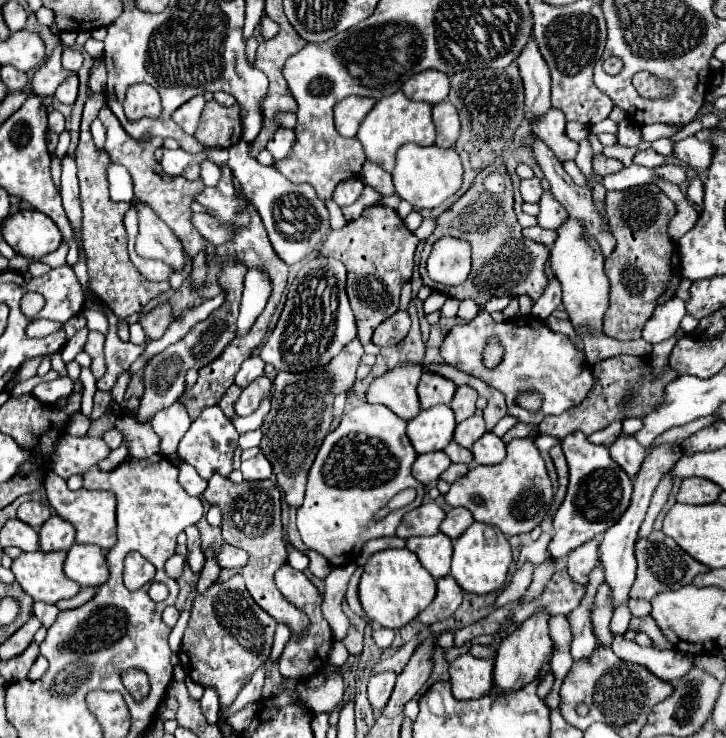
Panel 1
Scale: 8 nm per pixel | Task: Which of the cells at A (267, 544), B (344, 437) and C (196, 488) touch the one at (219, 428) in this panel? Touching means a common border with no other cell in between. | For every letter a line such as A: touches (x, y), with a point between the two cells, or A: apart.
A: touches (218, 474)
B: apart
C: touches (196, 470)

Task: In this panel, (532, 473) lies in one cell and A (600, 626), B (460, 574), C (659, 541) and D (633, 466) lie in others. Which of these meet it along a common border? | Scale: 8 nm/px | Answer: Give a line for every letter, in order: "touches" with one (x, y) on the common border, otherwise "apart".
A: apart
B: touches (493, 525)
C: apart
D: apart

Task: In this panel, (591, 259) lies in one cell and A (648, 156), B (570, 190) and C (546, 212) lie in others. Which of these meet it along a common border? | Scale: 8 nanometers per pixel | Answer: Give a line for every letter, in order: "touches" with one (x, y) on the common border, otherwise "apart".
A: apart
B: touches (588, 235)
C: touches (562, 223)

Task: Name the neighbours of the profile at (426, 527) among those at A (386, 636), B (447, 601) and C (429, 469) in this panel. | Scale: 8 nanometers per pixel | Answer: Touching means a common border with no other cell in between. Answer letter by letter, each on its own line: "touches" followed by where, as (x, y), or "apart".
A: apart
B: apart
C: apart

